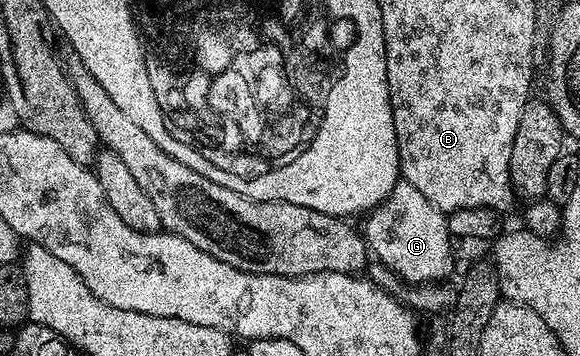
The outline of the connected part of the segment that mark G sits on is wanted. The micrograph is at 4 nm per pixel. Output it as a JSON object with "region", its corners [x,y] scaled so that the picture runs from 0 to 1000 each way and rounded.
{"region":[[[703,503],[684,506],[672,545],[633,601],[629,680],[636,702],[707,801],[762,789],[783,750],[771,601],[753,587]]]}

